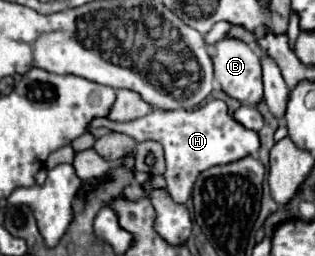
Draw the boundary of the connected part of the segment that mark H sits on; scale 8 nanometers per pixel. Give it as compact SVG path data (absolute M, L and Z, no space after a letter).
M217 99L209 101L207 105L193 109L193 111L155 109L151 113L147 113L145 117L141 117L137 121L129 121L129 123L95 119L91 127L99 127L99 125L109 127L111 131L125 133L125 135L133 137L135 141L151 139L151 141L161 143L165 149L165 163L167 163L163 179L167 183L171 197L177 203L185 203L189 199L193 183L197 181L199 173L203 173L205 169L209 169L213 165L227 165L227 163L233 163L237 159L243 159L247 155L257 155L259 145L261 145L259 135L255 131L247 131L243 125L239 125L227 113L227 105L223 101L217 101Z

